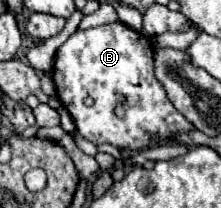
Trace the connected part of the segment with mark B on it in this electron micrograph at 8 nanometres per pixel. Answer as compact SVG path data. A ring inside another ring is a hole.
M120 21L86 31L78 29L70 35L56 51L52 73L56 93L74 119L76 135L94 145L110 143L120 151L140 151L152 143L172 143L178 133L194 131L156 81L152 55L150 39ZM86 97L94 99L92 107L84 105ZM116 105L124 107L124 117L116 115Z

